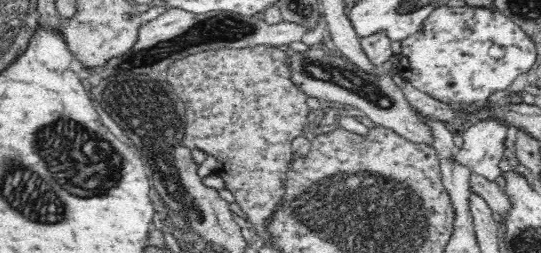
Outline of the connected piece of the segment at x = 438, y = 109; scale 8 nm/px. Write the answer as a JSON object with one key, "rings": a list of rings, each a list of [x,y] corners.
{"rings":[[[398,72],[392,76],[394,83],[402,89],[402,93],[404,93],[406,100],[408,100],[410,105],[417,110],[420,116],[440,122],[448,121],[449,119],[457,116],[456,111],[454,111],[450,105],[446,105],[445,102],[420,91],[401,74],[401,72]]]}

